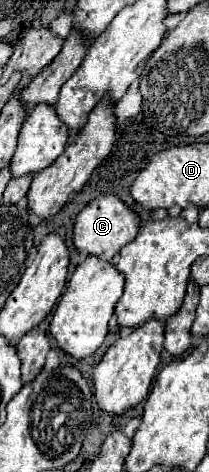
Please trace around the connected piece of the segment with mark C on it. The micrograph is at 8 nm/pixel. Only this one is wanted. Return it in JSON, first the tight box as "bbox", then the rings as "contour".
{"bbox":[74,195,140,259],"contour":[[[102,195],[94,201],[90,201],[76,219],[74,225],[74,245],[78,251],[86,251],[90,255],[98,255],[100,259],[114,259],[114,255],[130,243],[140,229],[140,217],[136,211],[132,211],[122,199],[114,195]]]}

